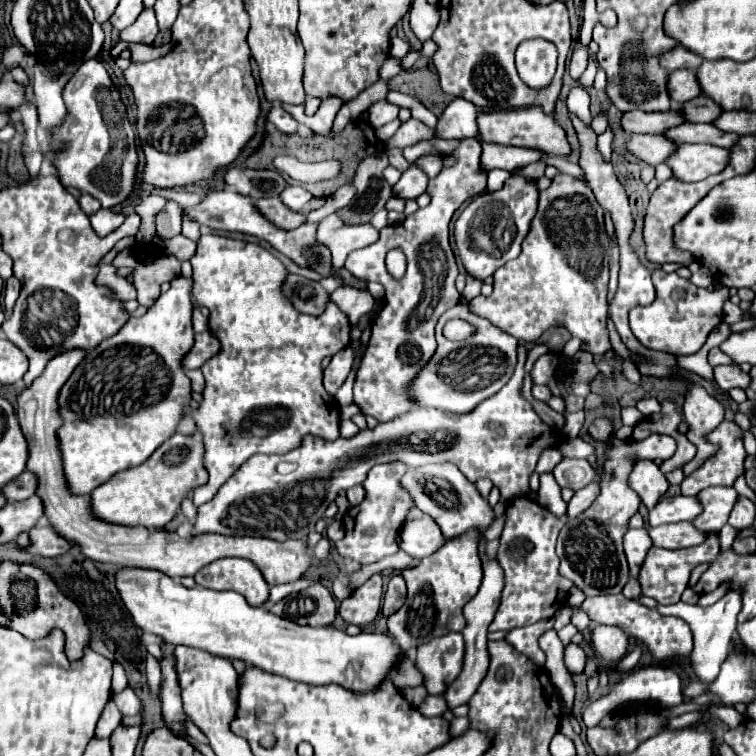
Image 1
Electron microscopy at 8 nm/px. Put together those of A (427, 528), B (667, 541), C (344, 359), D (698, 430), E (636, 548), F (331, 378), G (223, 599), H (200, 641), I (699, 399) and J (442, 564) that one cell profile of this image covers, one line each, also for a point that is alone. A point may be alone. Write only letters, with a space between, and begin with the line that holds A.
A
B
C F
D I
E
G H
J

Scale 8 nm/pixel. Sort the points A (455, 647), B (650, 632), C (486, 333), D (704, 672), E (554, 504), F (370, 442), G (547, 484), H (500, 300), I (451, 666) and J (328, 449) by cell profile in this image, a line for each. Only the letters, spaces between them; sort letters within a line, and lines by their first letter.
A I
B
C
D
E G
F J
H

